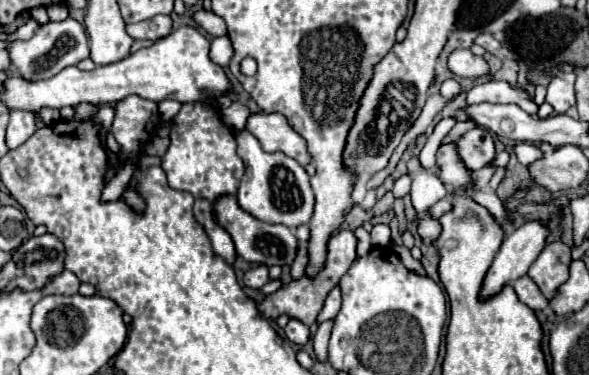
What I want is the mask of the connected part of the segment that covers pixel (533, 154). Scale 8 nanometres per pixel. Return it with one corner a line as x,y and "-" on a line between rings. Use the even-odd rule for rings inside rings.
530,142
514,144
512,150
514,150
514,154
516,154
516,158
518,158
518,162
520,162
522,166
530,166
530,164
536,162
536,158
540,158
540,154
542,154
540,146
530,144

